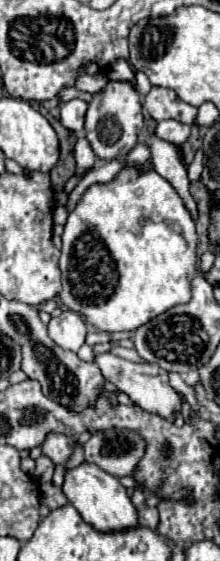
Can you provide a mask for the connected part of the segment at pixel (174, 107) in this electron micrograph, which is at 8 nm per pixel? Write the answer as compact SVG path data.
M153 86L151 92L145 96L145 110L153 120L177 120L187 126L195 124L197 108L183 102L173 90Z

